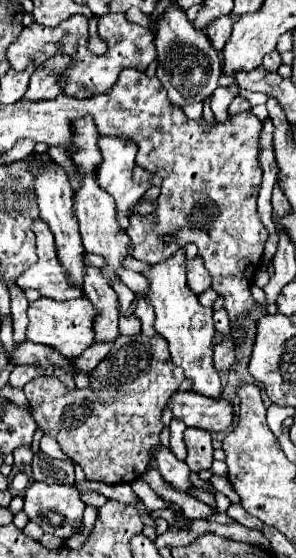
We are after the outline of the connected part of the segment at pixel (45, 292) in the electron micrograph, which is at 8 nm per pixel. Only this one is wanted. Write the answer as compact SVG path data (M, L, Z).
M37 221L33 227L33 233L37 237L37 255L39 261L31 265L19 279L17 285L21 289L33 287L37 289L43 297L55 299L55 301L65 301L65 299L75 299L77 291L67 289L67 283L63 283L63 273L59 269L57 261L57 249L55 249L55 239L51 229L47 227L45 221Z

